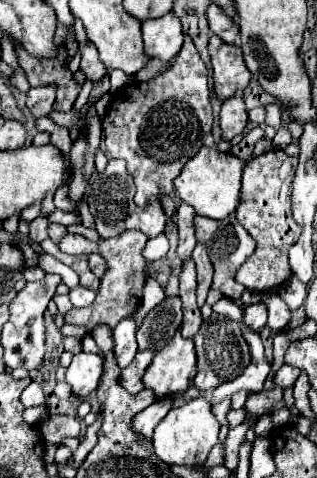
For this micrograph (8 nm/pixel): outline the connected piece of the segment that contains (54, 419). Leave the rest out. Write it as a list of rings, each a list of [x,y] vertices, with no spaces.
[[[66,414],[50,416],[38,428],[40,428],[44,440],[54,442],[54,444],[62,444],[62,440],[66,436],[80,436],[80,420],[72,418],[72,416],[66,416]]]

